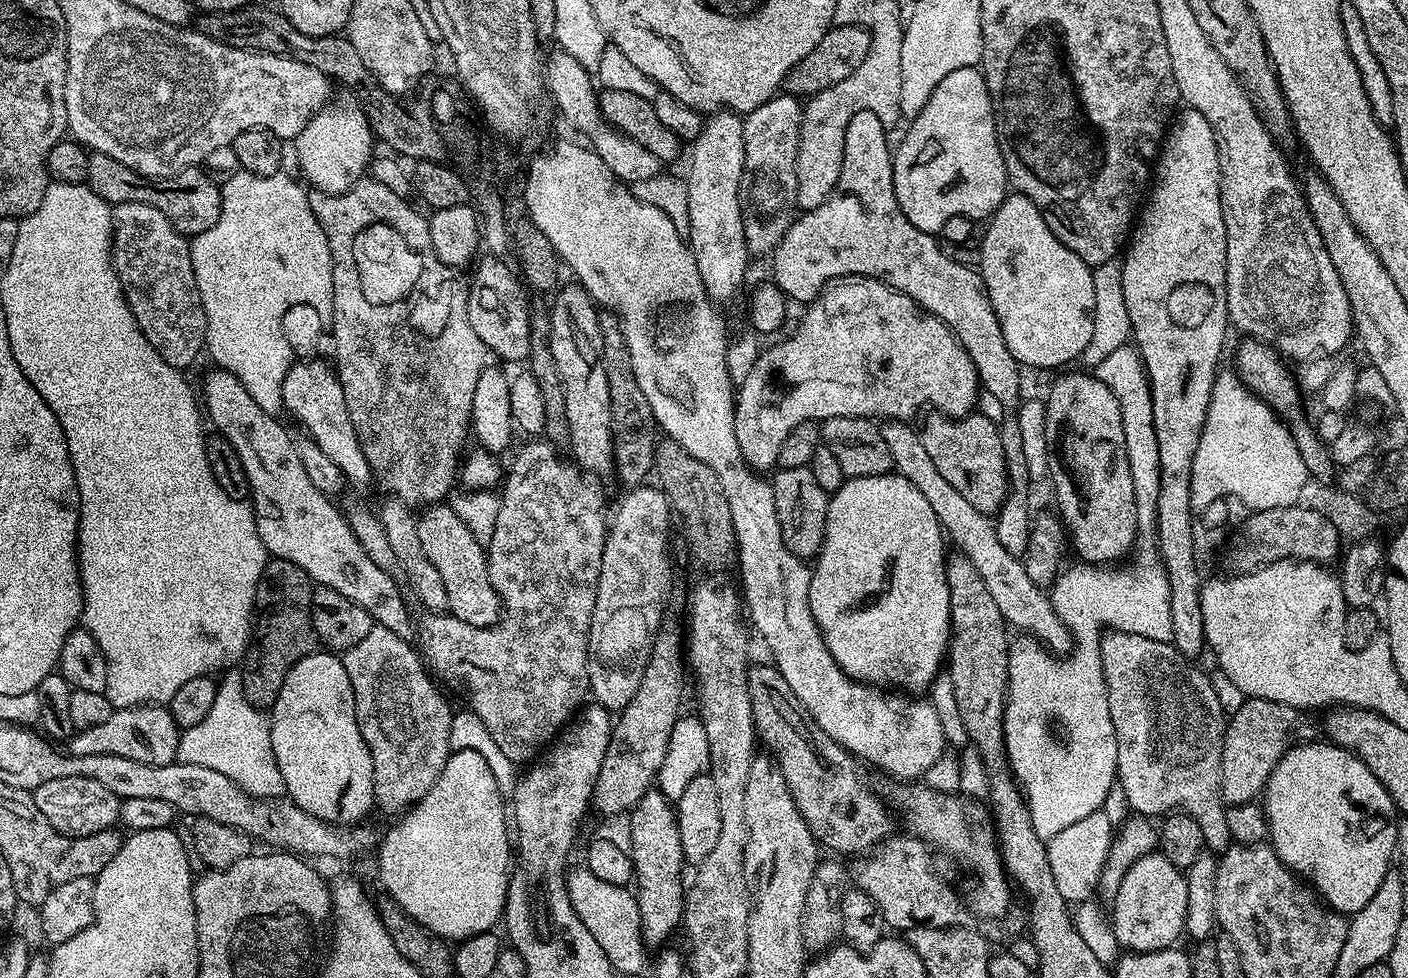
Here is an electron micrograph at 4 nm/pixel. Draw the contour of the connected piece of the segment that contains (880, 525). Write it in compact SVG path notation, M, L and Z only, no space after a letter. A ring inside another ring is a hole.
M899 474L887 476L854 476L845 479L844 484L837 492L831 493L828 501L828 513L826 514L826 530L824 531L824 544L820 548L814 560L812 568L812 581L810 582L810 610L814 616L814 622L824 641L826 650L838 662L838 666L852 680L862 680L873 686L891 686L896 690L903 690L908 694L920 694L923 688L932 684L936 671L941 671L946 660L948 650L949 590L946 586L946 574L944 573L944 561L946 559L946 537L940 527L930 502L918 491L918 486Z

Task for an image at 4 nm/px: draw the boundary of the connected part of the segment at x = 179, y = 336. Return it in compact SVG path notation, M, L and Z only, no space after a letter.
M122 202L114 208L112 265L150 346L170 366L188 370L206 348L206 314L194 282L189 237L176 229L162 210L142 202Z

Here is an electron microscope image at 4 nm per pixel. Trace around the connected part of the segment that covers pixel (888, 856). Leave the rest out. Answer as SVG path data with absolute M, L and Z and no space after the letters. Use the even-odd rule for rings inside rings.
M893 834L879 845L875 854L857 859L850 876L855 887L860 888L878 906L884 915L884 923L889 929L904 928L911 930L921 926L930 928L954 928L965 923L970 916L965 901L952 889L948 880L943 880L932 865L933 853L923 840L917 840L911 834ZM877 855L877 856L876 856ZM932 855L932 856L931 856Z

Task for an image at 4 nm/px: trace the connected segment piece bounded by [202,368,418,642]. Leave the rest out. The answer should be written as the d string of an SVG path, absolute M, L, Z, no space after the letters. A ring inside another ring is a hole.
M216 368L204 380L204 396L202 392L202 404L206 409L206 416L212 419L212 424L219 435L225 436L234 446L242 466L246 470L248 479L248 491L250 493L250 503L252 513L256 519L256 529L262 538L262 542L267 546L269 553L275 559L294 562L311 578L313 585L329 588L346 598L354 600L366 614L379 627L390 630L398 634L398 638L409 642L415 641L418 636L418 624L412 620L412 612L408 609L408 604L404 601L404 596L400 593L400 588L396 585L396 576L393 573L382 570L382 566L374 566L370 562L370 554L362 550L358 538L354 534L352 525L347 515L343 516L327 495L314 482L310 482L310 477L306 475L306 466L302 466L302 458L298 458L296 441L293 433L288 433L282 425L276 421L277 417L271 412L262 410L250 394L246 394L246 386L234 378L225 368Z

